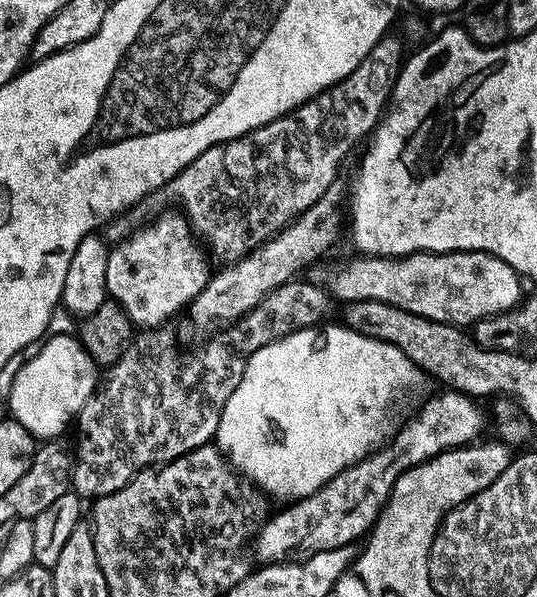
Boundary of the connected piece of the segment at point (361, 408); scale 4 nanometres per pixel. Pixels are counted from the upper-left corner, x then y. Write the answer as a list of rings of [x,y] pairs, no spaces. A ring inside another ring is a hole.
[[[318,325],[308,327],[302,331],[291,333],[287,337],[283,337],[279,341],[275,341],[271,345],[263,345],[263,349],[259,349],[245,362],[243,369],[243,377],[239,381],[239,385],[235,385],[235,393],[231,393],[231,397],[227,397],[227,405],[221,414],[221,420],[217,426],[217,434],[215,436],[216,446],[228,462],[237,468],[240,474],[244,475],[250,483],[261,488],[266,496],[272,497],[274,500],[285,499],[281,501],[296,501],[298,499],[306,499],[311,493],[315,493],[327,481],[331,481],[331,477],[335,477],[343,469],[347,469],[352,463],[358,463],[365,456],[373,454],[378,446],[377,438],[381,435],[381,426],[385,423],[385,414],[389,411],[389,406],[393,403],[393,398],[412,381],[416,375],[419,375],[418,368],[404,353],[395,345],[391,345],[382,339],[372,339],[363,333],[354,331],[348,325],[342,327],[329,327],[330,325]]]

